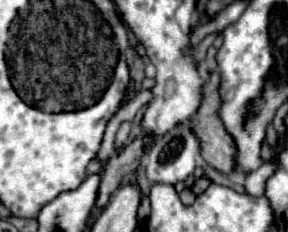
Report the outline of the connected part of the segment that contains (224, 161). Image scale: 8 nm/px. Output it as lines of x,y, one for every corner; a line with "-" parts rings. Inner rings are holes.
211,72
203,86
203,100
193,118
185,122
199,140
203,160
219,172
231,172
235,164
235,144
225,132
217,108
219,108
219,72

